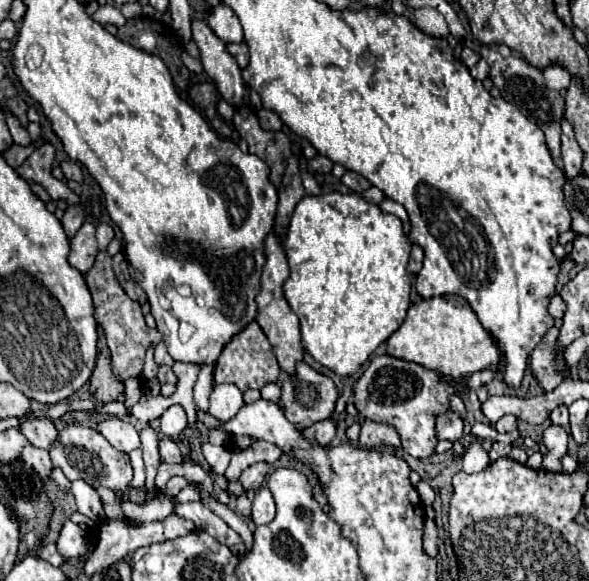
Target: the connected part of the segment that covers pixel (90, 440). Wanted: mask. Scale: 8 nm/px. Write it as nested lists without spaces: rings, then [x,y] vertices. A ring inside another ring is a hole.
[[[67,422],[61,430],[59,430],[59,438],[51,444],[51,460],[55,466],[59,466],[63,470],[63,474],[69,480],[79,480],[83,478],[85,482],[89,482],[91,486],[107,486],[111,490],[115,490],[117,494],[125,492],[129,488],[129,480],[131,480],[131,466],[129,466],[129,458],[125,452],[115,450],[105,438],[103,434],[99,434],[95,428],[87,426],[87,424],[79,424],[79,422]]]

